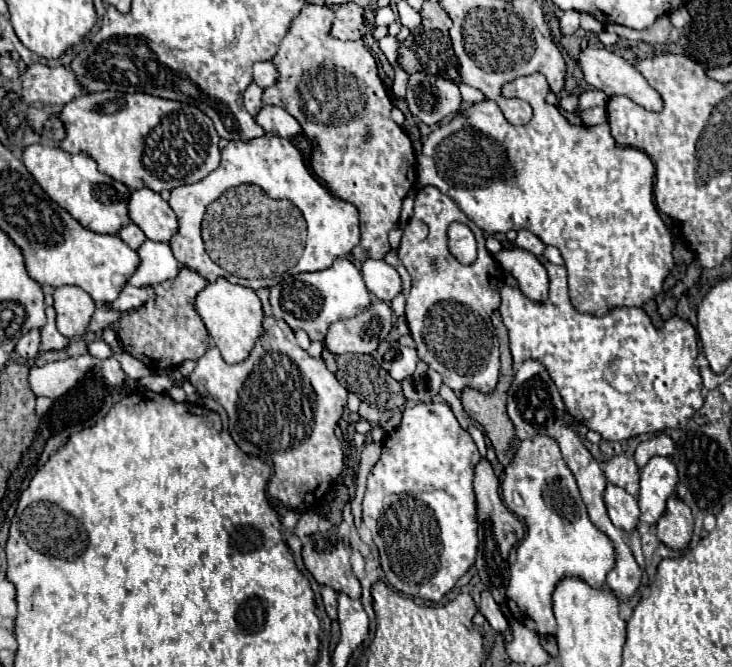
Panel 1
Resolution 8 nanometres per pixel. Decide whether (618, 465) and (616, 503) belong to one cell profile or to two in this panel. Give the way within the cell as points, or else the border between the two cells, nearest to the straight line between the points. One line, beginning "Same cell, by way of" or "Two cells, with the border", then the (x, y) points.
Two cells, with the border (608, 483), (614, 484), (615, 486), (619, 486), (619, 488), (623, 488), (623, 490), (626, 490), (629, 494), (631, 494), (631, 496), (638, 497)

